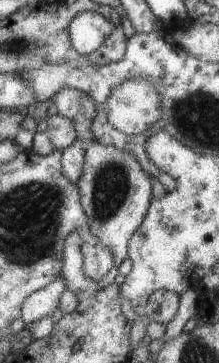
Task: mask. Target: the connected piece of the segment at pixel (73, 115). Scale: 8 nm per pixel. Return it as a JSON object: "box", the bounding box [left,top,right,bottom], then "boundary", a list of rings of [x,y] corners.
{"box":[50,87,97,146],"boundary":[[[63,87],[50,100],[59,113],[73,121],[77,139],[85,146],[97,141],[91,130],[96,115],[96,102],[86,92]]]}

